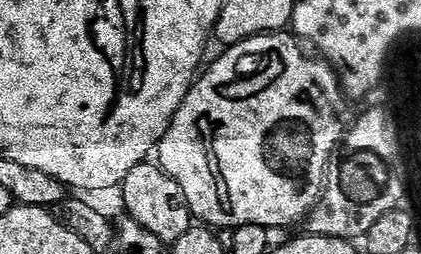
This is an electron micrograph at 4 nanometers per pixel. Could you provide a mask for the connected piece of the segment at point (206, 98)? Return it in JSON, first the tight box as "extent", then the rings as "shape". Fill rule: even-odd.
{"extent":[157,35,345,229],"shape":[[[253,35],[240,43],[230,44],[224,50],[227,52],[192,83],[191,92],[157,144],[159,166],[177,181],[177,185],[181,185],[181,193],[185,193],[192,216],[200,224],[218,229],[259,223],[262,227],[274,229],[295,223],[308,214],[309,199],[307,201],[303,196],[299,183],[309,182],[311,175],[299,171],[303,163],[295,158],[314,143],[323,149],[335,146],[337,137],[345,130],[342,117],[345,103],[341,99],[331,100],[343,89],[338,72],[336,75],[334,68],[318,58],[310,59],[298,47],[300,44],[288,35]],[[283,202],[291,203],[284,211]]]}

